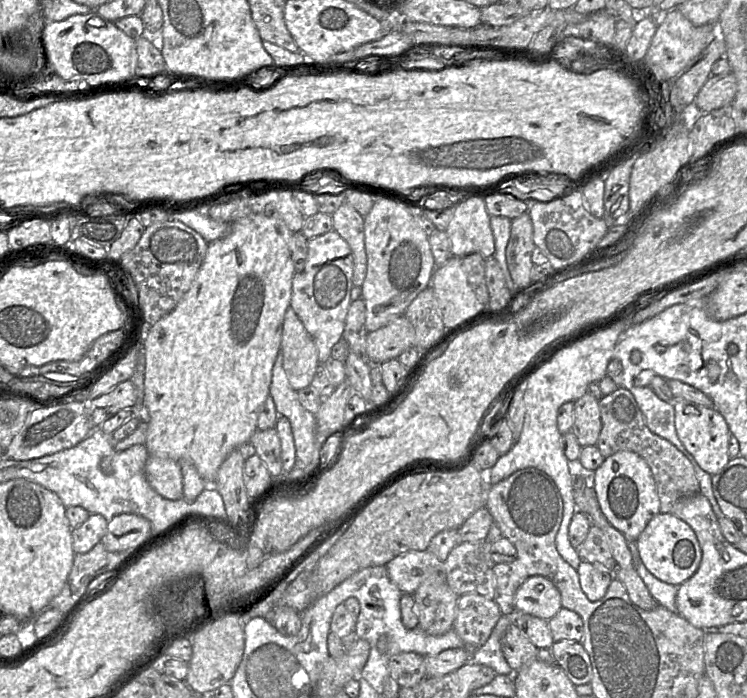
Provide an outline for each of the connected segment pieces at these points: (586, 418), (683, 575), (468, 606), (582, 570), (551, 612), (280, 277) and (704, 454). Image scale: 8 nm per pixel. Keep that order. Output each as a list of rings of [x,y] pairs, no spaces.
[[[589,393],[574,402],[574,422],[571,428],[581,447],[597,444],[602,429],[599,400]]]
[[[672,513],[653,517],[635,540],[642,563],[657,579],[680,586],[697,571],[702,550],[693,529]]]
[[[478,593],[459,596],[453,630],[465,643],[469,656],[486,643],[501,616],[495,600]]]
[[[581,560],[577,569],[581,588],[587,598],[592,601],[602,599],[613,580],[613,573],[608,571],[603,564],[599,562],[590,563]]]
[[[534,575],[517,589],[514,605],[519,613],[549,621],[562,608],[561,594],[548,578]]]
[[[250,214],[230,225],[229,233],[223,238],[208,243],[206,256],[189,290],[183,295],[177,306],[158,322],[152,325],[144,341],[145,353],[145,406],[149,422],[145,446],[150,456],[167,458],[174,461],[187,459],[197,469],[208,485],[213,485],[219,467],[236,448],[245,448],[257,428],[259,412],[270,395],[272,370],[281,346],[284,317],[290,307],[292,282],[295,274],[290,252],[290,239],[293,232],[281,218],[262,214]]]
[[[675,398],[675,428],[680,441],[708,474],[719,473],[729,462],[731,432],[725,418],[715,409],[698,405],[683,398]]]

